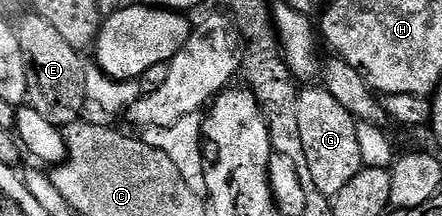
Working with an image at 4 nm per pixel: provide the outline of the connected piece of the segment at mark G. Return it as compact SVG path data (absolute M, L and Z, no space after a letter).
M303 86L298 89L297 134L301 134L301 150L305 150L305 162L313 178L313 186L327 197L333 197L337 190L349 182L364 168L361 148L357 146L357 123L355 117L329 94L322 86Z

